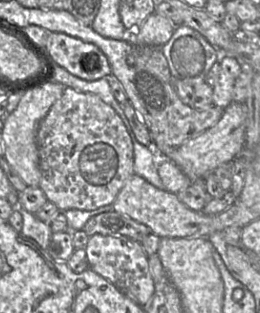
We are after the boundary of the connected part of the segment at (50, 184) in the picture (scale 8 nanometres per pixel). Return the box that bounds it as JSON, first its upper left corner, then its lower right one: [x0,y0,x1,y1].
[36,87,134,211]

